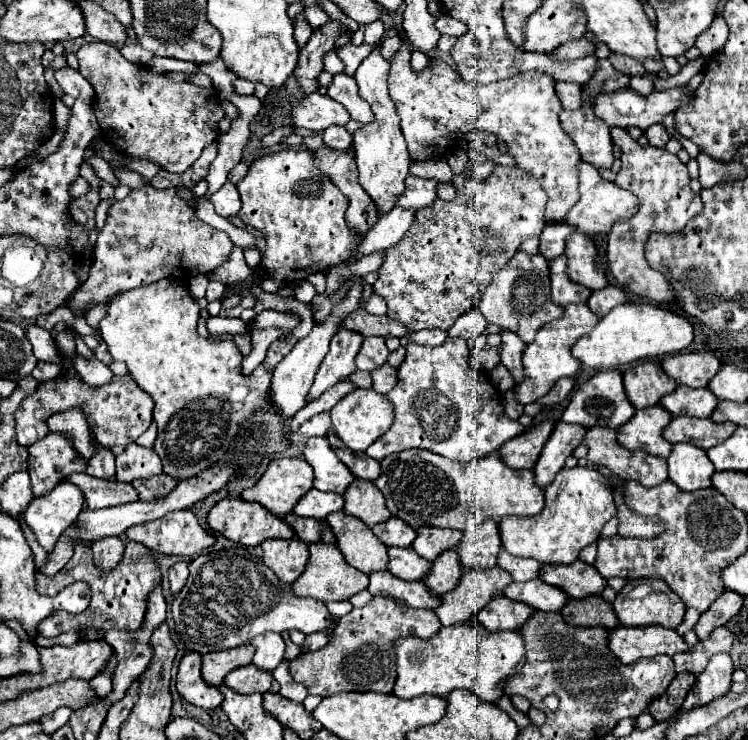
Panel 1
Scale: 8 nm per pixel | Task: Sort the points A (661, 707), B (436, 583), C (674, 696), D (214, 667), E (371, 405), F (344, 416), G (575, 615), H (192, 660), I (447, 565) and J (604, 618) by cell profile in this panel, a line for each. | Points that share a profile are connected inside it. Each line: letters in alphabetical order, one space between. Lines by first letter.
A C
B I
D
E F
G J
H

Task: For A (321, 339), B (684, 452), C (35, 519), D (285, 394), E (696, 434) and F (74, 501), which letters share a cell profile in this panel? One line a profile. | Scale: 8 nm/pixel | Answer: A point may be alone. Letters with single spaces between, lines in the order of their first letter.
A D
B
C F
E

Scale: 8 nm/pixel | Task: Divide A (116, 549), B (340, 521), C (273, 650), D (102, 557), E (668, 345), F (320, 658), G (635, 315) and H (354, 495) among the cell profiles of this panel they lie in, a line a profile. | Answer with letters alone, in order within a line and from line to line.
A D
B
C
E G
F
H

